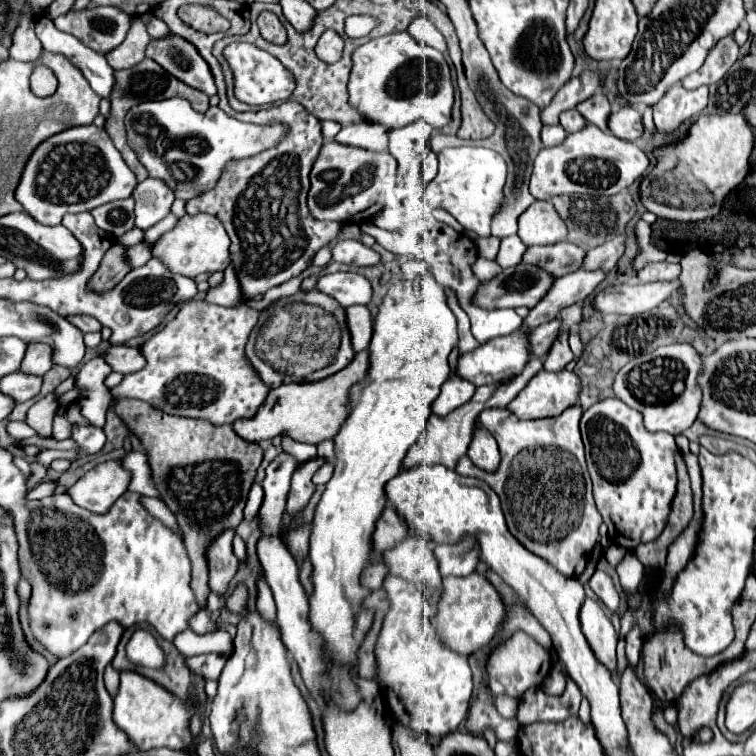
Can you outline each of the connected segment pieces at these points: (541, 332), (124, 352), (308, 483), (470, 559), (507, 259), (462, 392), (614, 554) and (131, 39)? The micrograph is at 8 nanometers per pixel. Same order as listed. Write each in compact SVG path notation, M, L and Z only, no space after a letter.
M560 316L554 318L552 322L546 322L544 326L538 326L536 330L532 330L532 334L530 334L532 354L534 354L536 358L544 358L544 356L550 352L554 340L556 340L560 334L562 334L562 318L560 318Z
M110 346L106 350L106 362L112 366L114 372L130 374L144 368L144 356L140 356L138 348L130 346Z
M314 458L314 460L300 464L296 468L296 472L292 474L292 486L290 486L290 492L288 492L288 512L290 514L296 514L298 510L302 510L308 504L308 500L314 492L312 476L322 464L324 464L322 458Z
M466 534L456 546L434 546L434 554L440 562L442 576L470 576L480 562L480 550L476 550L476 542L472 542L472 538L468 538Z
M508 236L508 238L502 239L500 244L500 252L496 256L496 264L500 268L510 268L510 266L516 266L522 262L522 256L524 256L524 242L518 238L518 236Z
M458 376L448 378L442 386L440 396L436 398L436 402L432 406L432 412L438 416L446 416L448 412L452 412L458 406L462 406L464 402L468 402L472 398L474 390L476 390L476 386L472 386L472 382L468 382L468 380L462 380Z
M610 544L610 546L606 548L606 552L604 552L604 558L606 558L606 562L608 562L612 568L616 568L616 566L620 564L620 560L624 558L624 554L626 554L626 548L622 548L622 546L618 546L618 544Z
M134 18L126 40L116 48L116 70L124 70L128 66L136 66L136 62L142 62L148 40L150 36L146 32L146 24L140 18Z

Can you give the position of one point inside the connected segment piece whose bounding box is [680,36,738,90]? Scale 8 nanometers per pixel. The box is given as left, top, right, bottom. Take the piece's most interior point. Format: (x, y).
(723, 55)

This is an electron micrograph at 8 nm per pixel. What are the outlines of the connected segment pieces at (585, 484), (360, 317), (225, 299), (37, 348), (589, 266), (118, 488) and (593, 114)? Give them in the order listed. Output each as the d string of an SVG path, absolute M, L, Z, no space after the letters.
M572 406L564 414L544 420L520 420L508 408L482 410L474 424L486 428L496 438L502 454L500 468L494 474L484 472L468 456L456 466L458 474L476 476L490 484L502 500L508 530L530 552L548 560L568 578L576 578L584 570L588 562L586 552L592 552L598 544L598 528L602 524L584 460L578 428L580 416L580 406Z
M348 306L346 314L348 314L348 328L352 332L352 348L360 352L368 348L372 332L374 332L372 314L366 306Z
M232 266L224 270L224 280L218 286L210 288L206 294L208 302L216 302L218 306L236 306L240 302L240 296L242 296L240 286L238 286Z
M28 344L28 350L26 350L20 370L26 374L44 376L50 368L52 368L52 346Z
M622 234L622 236L616 236L614 240L610 240L610 242L604 242L604 246L588 250L588 254L584 258L584 268L586 270L610 272L626 250L626 238L628 236Z
M108 460L88 470L68 494L72 500L90 512L104 514L128 490L132 472L122 466L122 460Z
M596 92L592 98L580 102L576 110L590 122L596 124L602 132L608 132L608 114L612 112L608 98L602 92Z

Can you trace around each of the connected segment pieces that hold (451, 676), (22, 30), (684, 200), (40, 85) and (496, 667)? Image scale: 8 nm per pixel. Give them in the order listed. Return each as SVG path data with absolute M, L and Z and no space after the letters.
M388 576L384 582L384 590L392 602L392 608L384 620L378 644L378 684L382 690L394 690L410 712L410 726L418 734L428 734L430 738L442 738L448 732L454 732L458 724L464 720L470 698L472 698L472 672L468 664L468 656L456 654L448 650L444 642L440 642L440 634L432 626L432 618L436 608L424 600L422 592L412 582Z
M24 18L18 28L14 30L12 36L12 48L10 48L10 58L14 60L22 60L22 62L30 62L34 58L40 56L40 40L34 34L34 20Z
M722 114L722 116L700 116L692 126L688 136L676 144L658 150L658 166L644 176L640 184L642 204L654 212L658 218L676 222L700 222L720 214L726 196L748 176L748 158L754 150L754 134L744 118L744 114Z
M40 66L32 74L32 92L36 96L50 96L50 94L54 94L54 90L56 90L56 78L54 78L54 74L48 68Z
M516 632L512 634L508 640L504 640L486 660L484 672L488 676L488 688L492 692L492 696L498 694L506 694L512 698L522 698L522 694L534 686L542 684L542 678L548 676L550 670L550 656L544 656L542 646L532 640L532 636Z

